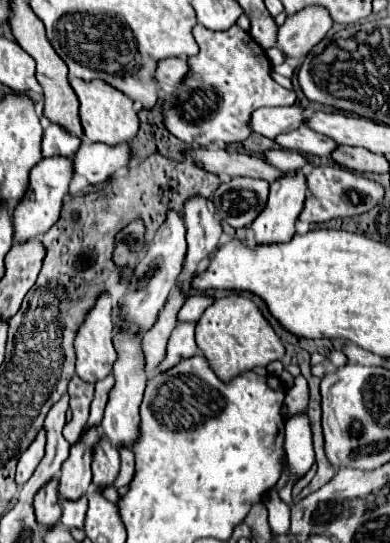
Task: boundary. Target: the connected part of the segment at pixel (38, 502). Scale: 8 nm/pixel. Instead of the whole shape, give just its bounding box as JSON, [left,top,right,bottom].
[33,479,61,527]

